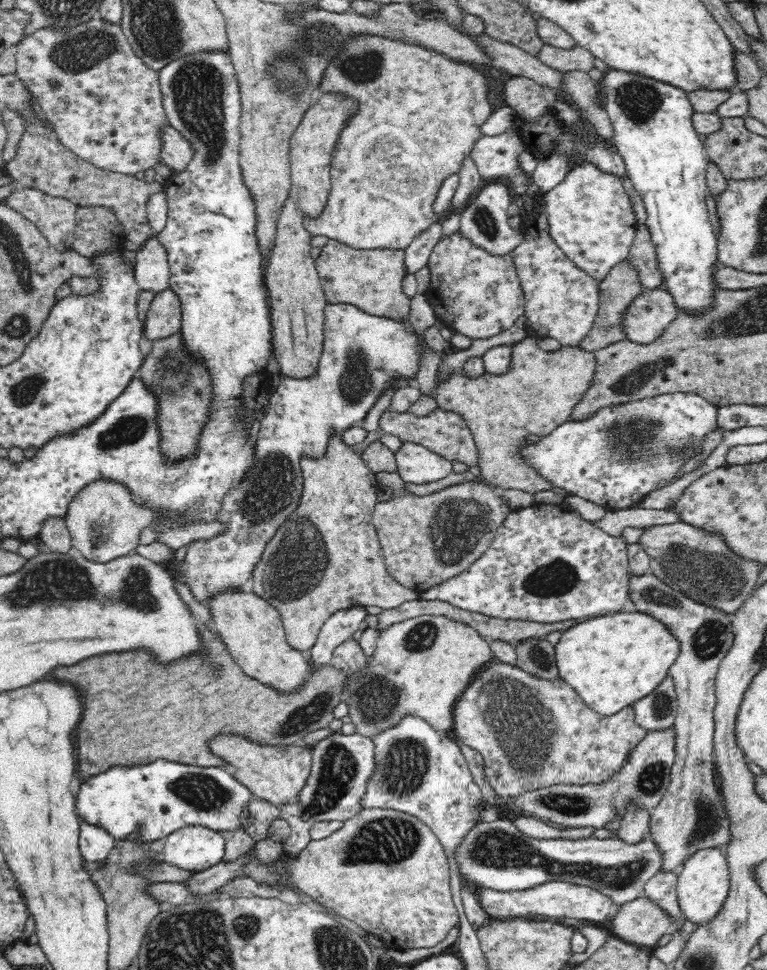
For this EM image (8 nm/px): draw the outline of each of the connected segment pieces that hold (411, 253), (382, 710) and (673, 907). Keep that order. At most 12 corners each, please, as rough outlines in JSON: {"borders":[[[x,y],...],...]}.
{"borders":[[[442,224],[418,233],[404,248],[404,268],[416,273],[427,266],[442,236]],[[465,624],[380,632],[345,678],[354,732],[416,716],[440,733],[494,659]],[[658,871],[643,895],[670,917],[672,934],[685,919],[677,874]]]}

